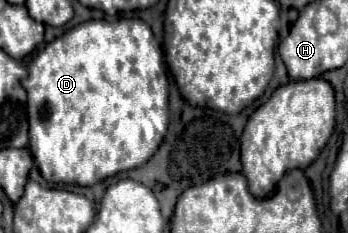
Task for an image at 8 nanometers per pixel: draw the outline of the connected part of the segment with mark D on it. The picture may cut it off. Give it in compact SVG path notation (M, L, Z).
M120 18L115 22L107 20L89 20L83 22L71 30L67 30L61 38L55 38L49 42L41 52L35 54L35 58L29 64L27 78L21 80L21 86L27 92L27 120L29 120L29 150L33 152L33 158L49 182L65 182L65 184L79 184L79 186L91 186L97 184L117 172L131 170L137 166L143 166L159 148L163 142L163 136L167 132L169 124L169 82L167 69L164 62L164 53L161 44L155 40L153 32L143 20L137 18Z

